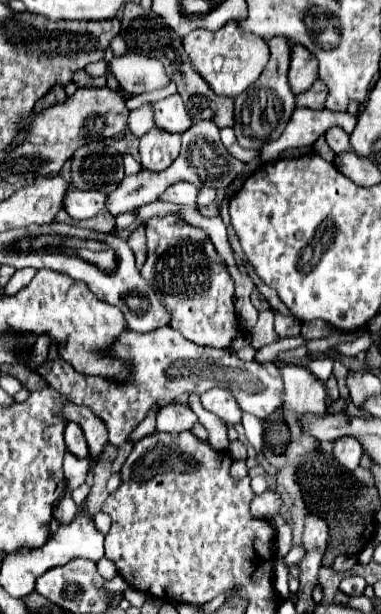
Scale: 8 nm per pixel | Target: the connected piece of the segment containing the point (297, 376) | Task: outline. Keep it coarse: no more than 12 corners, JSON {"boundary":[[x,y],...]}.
{"boundary":[[282,365],[284,419],[294,439],[298,413],[324,413],[324,383],[300,365]]}

